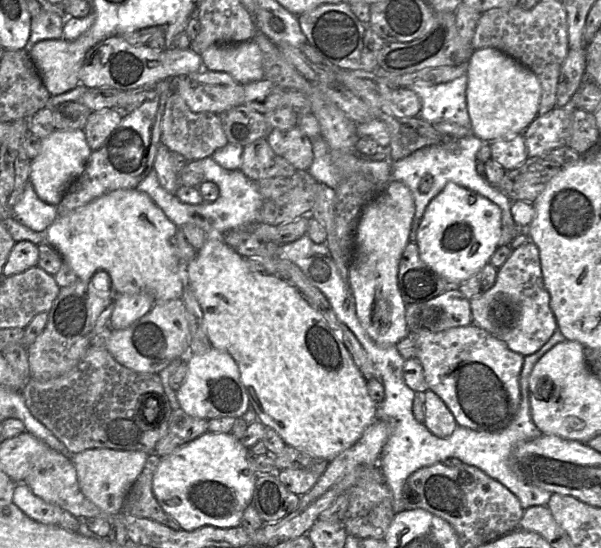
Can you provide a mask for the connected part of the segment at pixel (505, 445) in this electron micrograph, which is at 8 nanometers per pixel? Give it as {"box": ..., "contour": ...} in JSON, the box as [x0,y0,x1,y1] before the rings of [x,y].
{"box":[376,374,550,513],"contour":[[[380,374],[380,382],[383,384],[383,388],[384,388],[384,399],[377,405],[377,410],[376,410],[376,419],[377,420],[383,420],[389,423],[390,428],[391,428],[391,433],[390,436],[386,442],[386,444],[383,446],[382,451],[380,453],[379,459],[378,459],[378,463],[379,463],[379,467],[381,468],[385,479],[388,483],[388,485],[390,486],[390,488],[392,489],[392,494],[393,494],[393,510],[396,513],[399,513],[401,510],[401,502],[403,502],[403,496],[402,496],[402,488],[404,485],[404,482],[406,481],[406,479],[415,471],[417,471],[420,468],[423,467],[427,467],[427,466],[431,466],[440,462],[443,462],[447,459],[450,458],[456,458],[459,459],[460,461],[462,461],[463,463],[470,465],[470,466],[474,466],[477,467],[478,469],[480,469],[481,471],[483,471],[485,474],[487,474],[489,477],[491,477],[492,479],[498,481],[500,484],[502,484],[506,489],[508,489],[520,502],[520,505],[522,506],[522,508],[525,510],[527,508],[533,507],[533,506],[547,506],[549,499],[550,499],[550,493],[547,491],[544,491],[540,488],[537,488],[535,486],[529,485],[527,483],[525,483],[523,480],[521,480],[515,473],[514,471],[511,469],[510,465],[509,465],[509,457],[512,453],[512,450],[518,446],[519,444],[526,442],[526,441],[530,441],[533,440],[537,437],[539,437],[540,435],[542,435],[542,433],[539,431],[539,429],[536,427],[536,425],[533,423],[532,421],[532,417],[531,417],[531,411],[530,411],[530,405],[529,405],[529,395],[524,395],[524,392],[522,392],[522,385],[521,385],[521,375],[520,375],[520,405],[519,405],[519,409],[515,415],[515,417],[512,419],[512,421],[503,429],[498,429],[498,430],[473,430],[473,429],[469,429],[467,427],[462,427],[457,425],[457,427],[455,428],[454,432],[447,438],[439,438],[435,435],[433,435],[428,429],[427,427],[421,423],[418,422],[413,415],[413,411],[412,411],[412,405],[413,405],[413,400],[414,400],[414,396],[415,396],[415,392],[413,390],[411,390],[404,382],[404,378],[402,377],[402,383],[400,381],[399,378],[399,383],[392,383],[393,379],[391,379],[391,376],[388,375],[381,375]]]}

